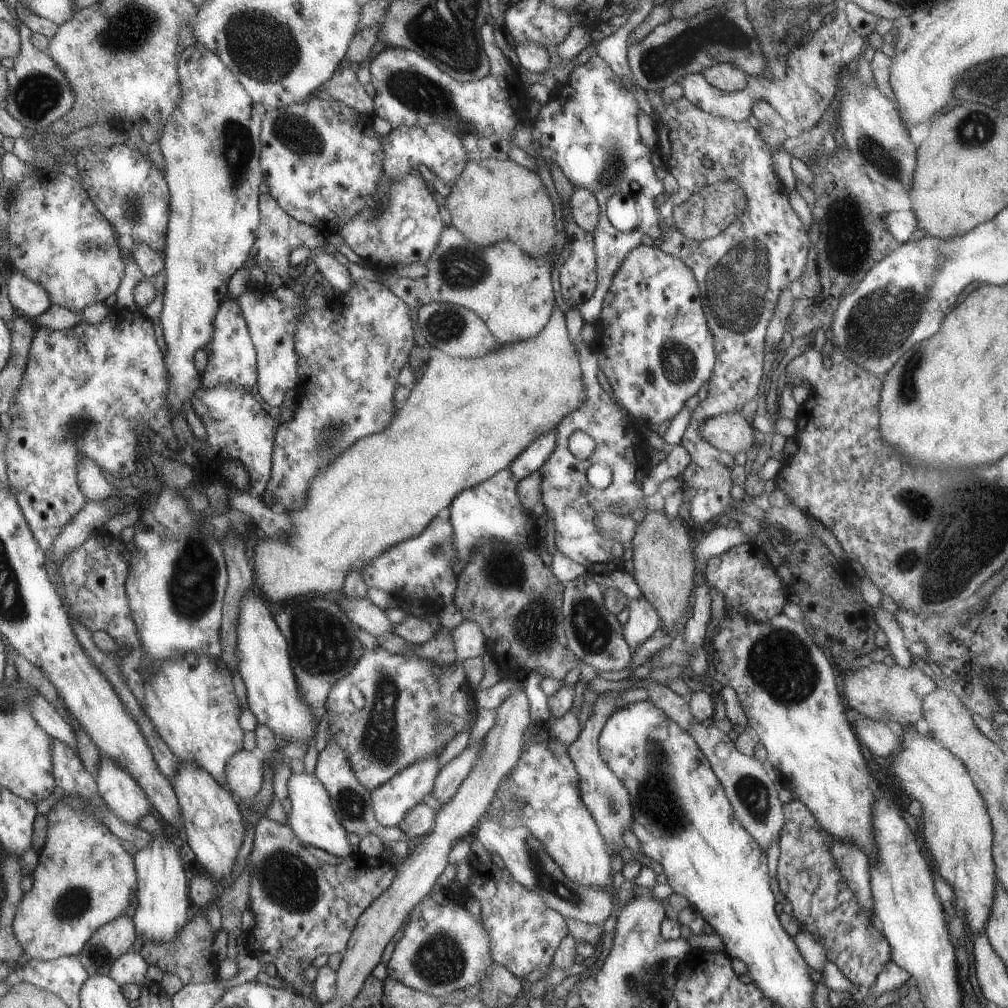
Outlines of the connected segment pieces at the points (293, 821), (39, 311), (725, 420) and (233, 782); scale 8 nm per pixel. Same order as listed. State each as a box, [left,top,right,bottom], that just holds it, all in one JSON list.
[[288,772,353,856],[9,265,52,321],[700,413,753,454],[228,748,265,799]]

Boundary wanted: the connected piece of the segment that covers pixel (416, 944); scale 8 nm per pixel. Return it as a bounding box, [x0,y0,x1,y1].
[387,889,493,997]

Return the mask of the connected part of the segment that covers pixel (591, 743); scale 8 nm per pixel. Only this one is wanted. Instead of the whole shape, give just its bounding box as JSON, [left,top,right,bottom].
[569,692,633,852]

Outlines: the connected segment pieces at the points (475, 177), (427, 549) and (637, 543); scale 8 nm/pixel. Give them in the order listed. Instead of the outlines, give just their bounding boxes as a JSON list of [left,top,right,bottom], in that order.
[[443,158,557,258],[360,516,456,608],[631,511,693,634]]

